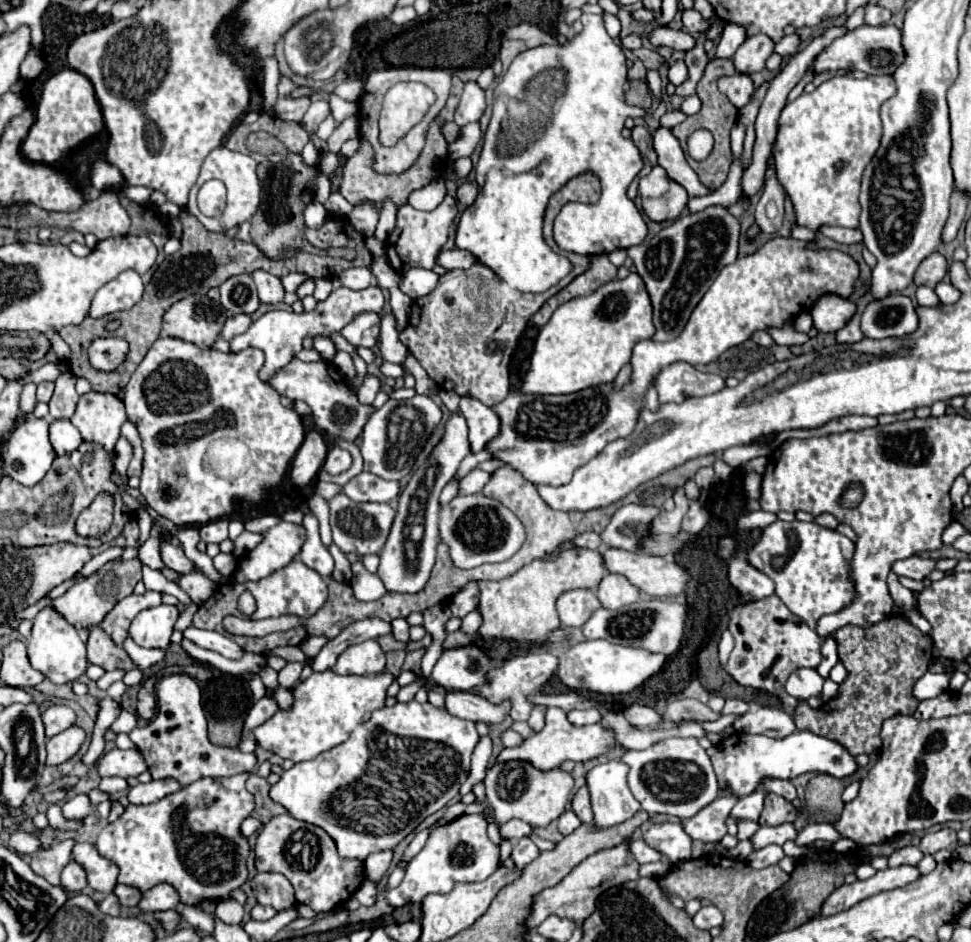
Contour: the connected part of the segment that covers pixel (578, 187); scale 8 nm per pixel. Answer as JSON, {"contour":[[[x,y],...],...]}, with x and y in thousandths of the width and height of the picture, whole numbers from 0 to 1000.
{"contour":[[[598,185],[598,187],[594,187],[594,189],[590,189],[580,202],[576,202],[570,210],[567,210],[567,214],[565,214],[565,219],[563,219],[563,238],[561,238],[561,246],[559,246],[559,251],[561,251],[561,257],[574,268],[576,265],[576,261],[572,259],[572,255],[570,255],[570,234],[572,234],[572,229],[576,227],[576,223],[582,219],[582,217],[586,217],[586,214],[600,214],[600,217],[613,217],[615,212],[617,212],[617,206],[619,206],[619,202],[617,202],[617,191],[613,189],[613,187],[607,187],[607,185]]]}

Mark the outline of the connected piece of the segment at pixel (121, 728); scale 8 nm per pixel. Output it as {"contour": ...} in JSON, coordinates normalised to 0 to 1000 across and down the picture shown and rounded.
{"contour":[[[125,752],[125,758],[120,760],[120,764],[118,764],[118,769],[114,771],[114,775],[118,775],[118,777],[123,779],[123,777],[135,777],[139,771],[141,771],[139,758],[135,758],[135,756],[131,756],[129,752]]]}

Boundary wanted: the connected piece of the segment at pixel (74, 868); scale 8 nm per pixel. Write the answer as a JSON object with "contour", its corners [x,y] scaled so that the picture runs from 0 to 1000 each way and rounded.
{"contour":[[[73,913],[65,921],[63,941],[67,941],[67,945],[71,945],[71,947],[81,947],[90,941],[90,928],[85,928],[85,919],[81,919],[81,915]]]}

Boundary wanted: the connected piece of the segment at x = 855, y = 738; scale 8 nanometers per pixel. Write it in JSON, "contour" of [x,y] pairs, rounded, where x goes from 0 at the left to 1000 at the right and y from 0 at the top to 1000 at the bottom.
{"contour":[[[918,654],[897,667],[883,667],[883,665],[870,665],[860,671],[860,679],[864,686],[864,701],[872,709],[872,720],[864,726],[864,737],[850,745],[846,752],[835,752],[831,743],[823,745],[819,752],[819,771],[821,775],[833,775],[837,779],[850,781],[854,786],[860,786],[868,790],[878,803],[885,800],[899,800],[907,794],[907,769],[909,764],[922,760],[922,758],[942,758],[946,743],[940,739],[940,728],[946,722],[946,701],[959,699],[961,690],[961,677],[959,673],[951,673],[940,662],[932,660],[930,654]]]}

